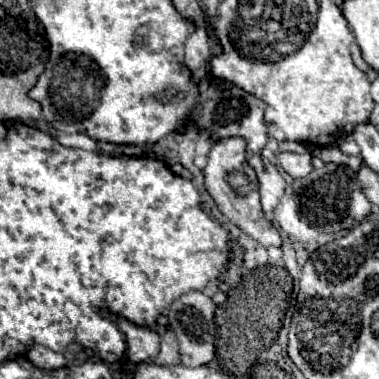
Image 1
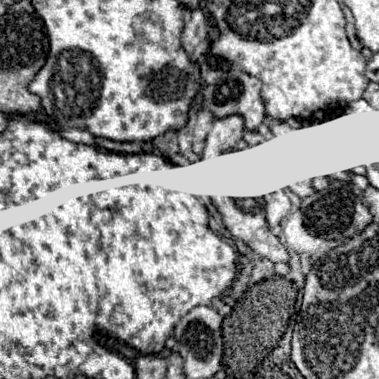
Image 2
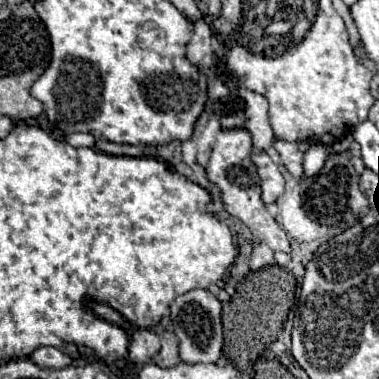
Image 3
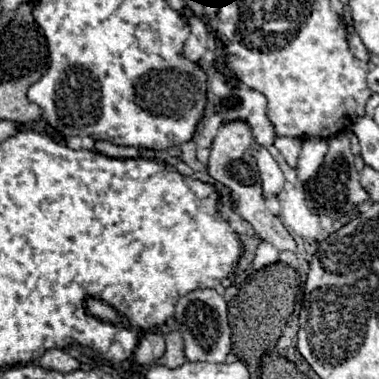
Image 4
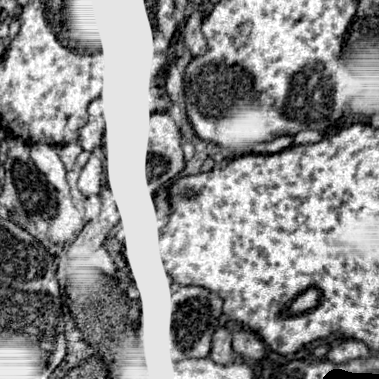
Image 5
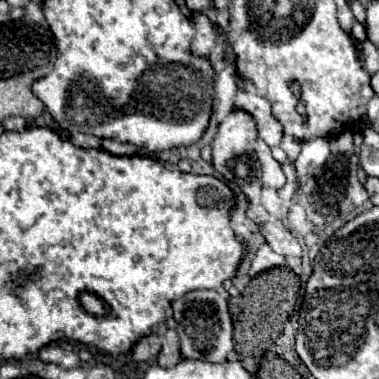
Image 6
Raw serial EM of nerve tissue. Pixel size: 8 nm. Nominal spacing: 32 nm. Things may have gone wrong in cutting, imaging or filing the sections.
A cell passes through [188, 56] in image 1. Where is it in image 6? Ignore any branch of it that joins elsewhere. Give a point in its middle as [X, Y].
[204, 42]

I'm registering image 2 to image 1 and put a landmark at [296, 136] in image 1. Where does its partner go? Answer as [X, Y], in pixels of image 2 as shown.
[290, 113]

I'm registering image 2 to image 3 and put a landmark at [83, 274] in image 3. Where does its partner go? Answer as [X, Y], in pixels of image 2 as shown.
[89, 297]

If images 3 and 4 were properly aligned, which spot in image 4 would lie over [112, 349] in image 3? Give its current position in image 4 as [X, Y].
[117, 351]

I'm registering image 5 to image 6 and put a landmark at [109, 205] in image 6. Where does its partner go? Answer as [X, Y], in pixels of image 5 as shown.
[285, 202]

